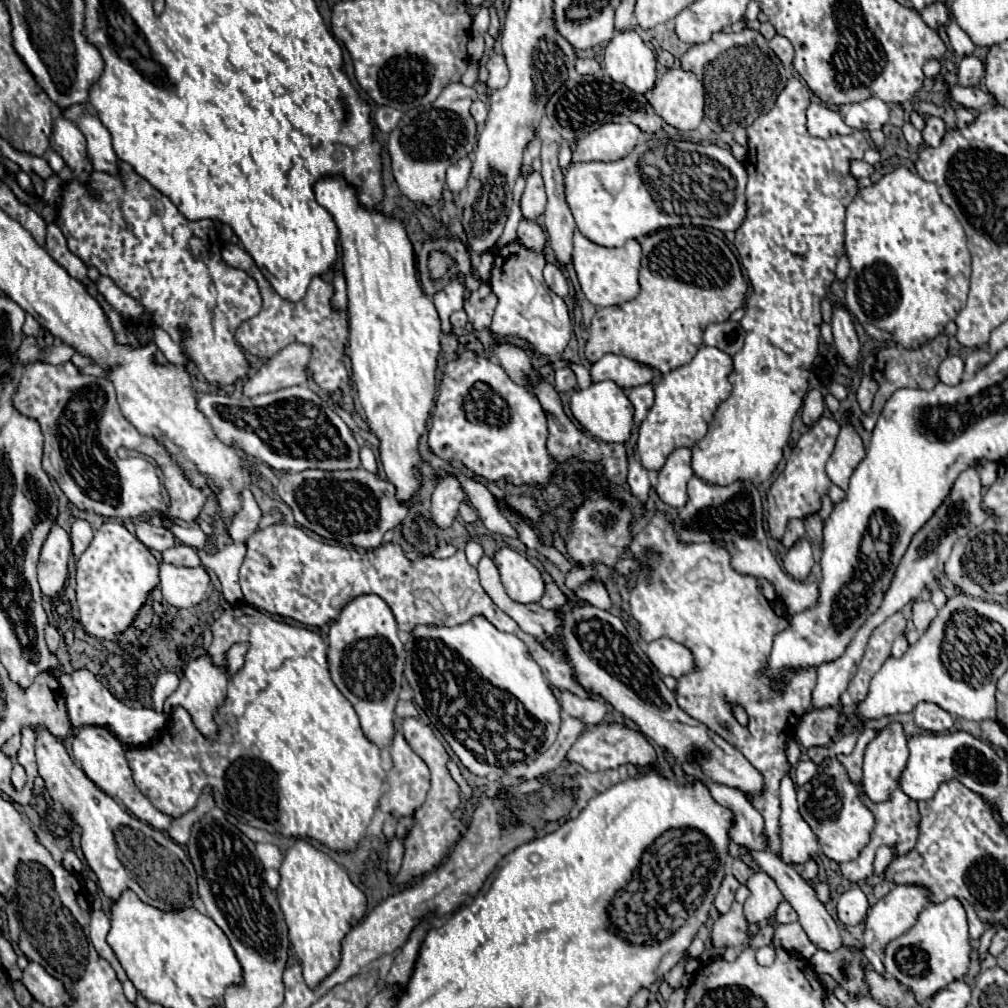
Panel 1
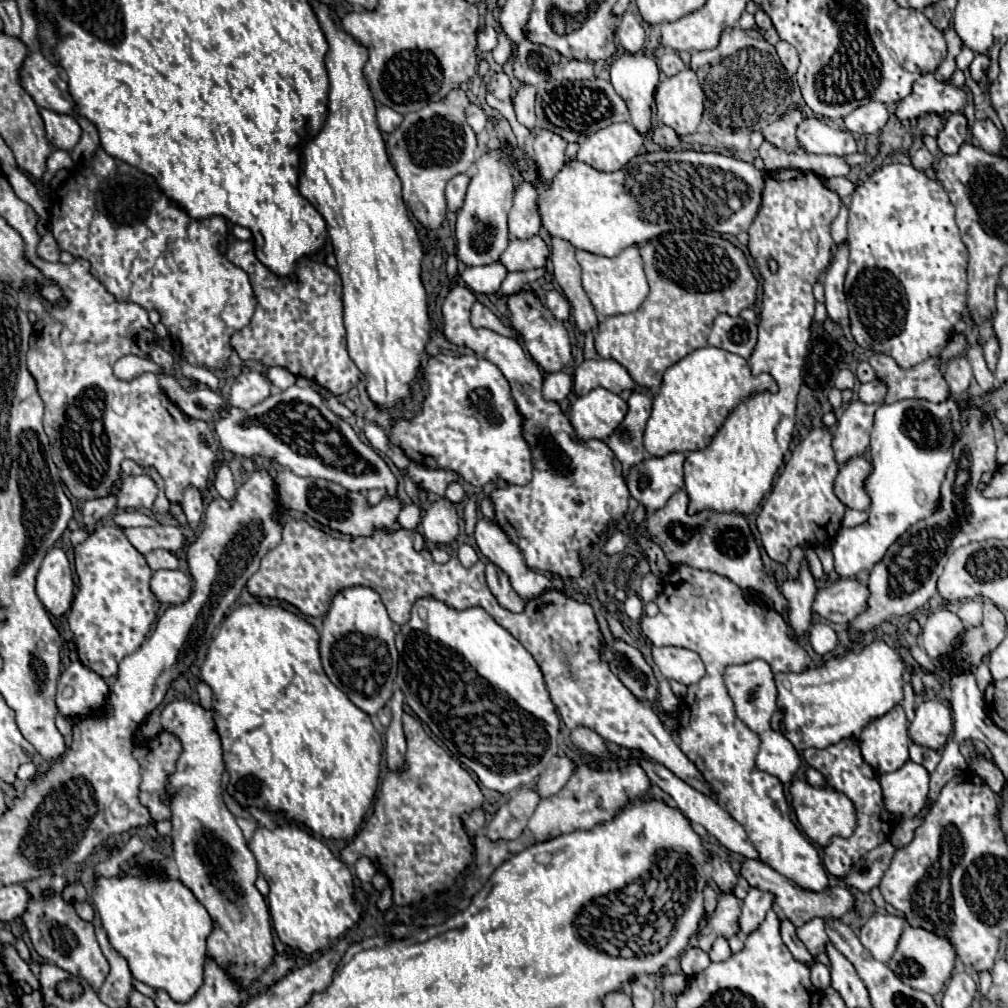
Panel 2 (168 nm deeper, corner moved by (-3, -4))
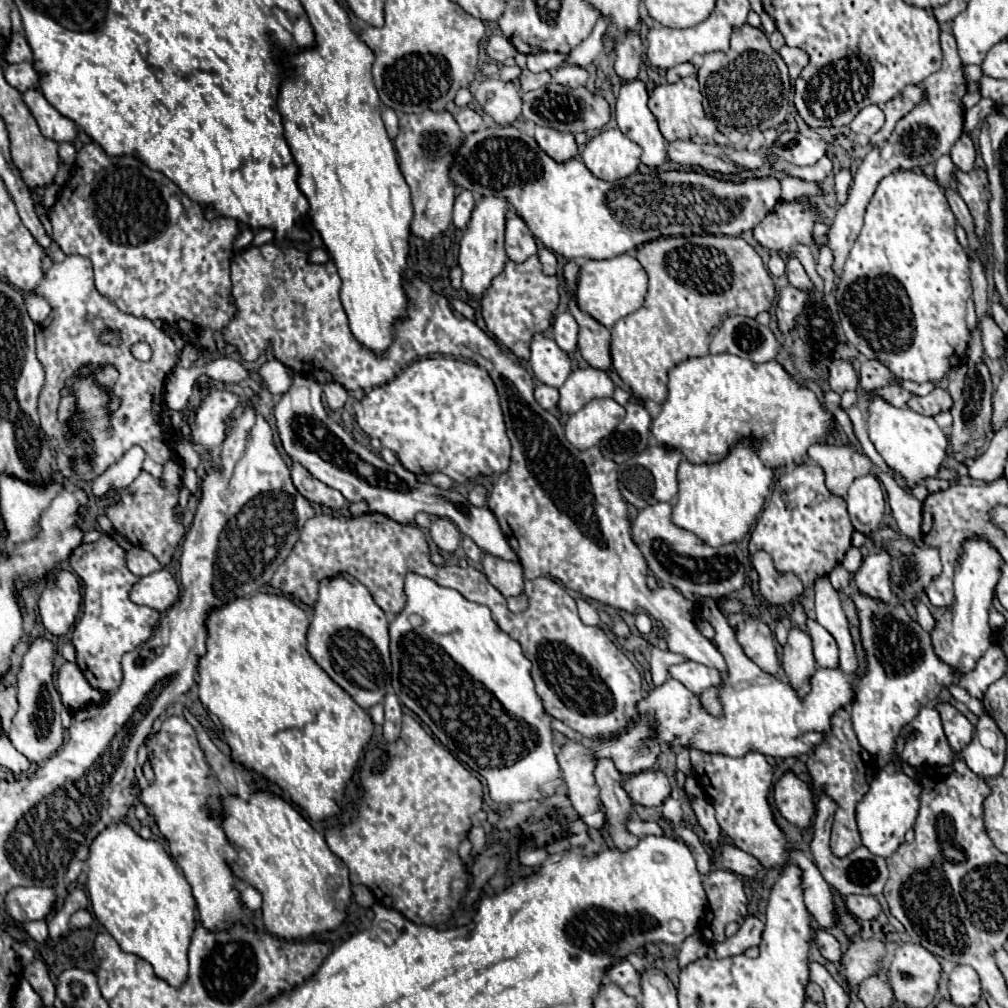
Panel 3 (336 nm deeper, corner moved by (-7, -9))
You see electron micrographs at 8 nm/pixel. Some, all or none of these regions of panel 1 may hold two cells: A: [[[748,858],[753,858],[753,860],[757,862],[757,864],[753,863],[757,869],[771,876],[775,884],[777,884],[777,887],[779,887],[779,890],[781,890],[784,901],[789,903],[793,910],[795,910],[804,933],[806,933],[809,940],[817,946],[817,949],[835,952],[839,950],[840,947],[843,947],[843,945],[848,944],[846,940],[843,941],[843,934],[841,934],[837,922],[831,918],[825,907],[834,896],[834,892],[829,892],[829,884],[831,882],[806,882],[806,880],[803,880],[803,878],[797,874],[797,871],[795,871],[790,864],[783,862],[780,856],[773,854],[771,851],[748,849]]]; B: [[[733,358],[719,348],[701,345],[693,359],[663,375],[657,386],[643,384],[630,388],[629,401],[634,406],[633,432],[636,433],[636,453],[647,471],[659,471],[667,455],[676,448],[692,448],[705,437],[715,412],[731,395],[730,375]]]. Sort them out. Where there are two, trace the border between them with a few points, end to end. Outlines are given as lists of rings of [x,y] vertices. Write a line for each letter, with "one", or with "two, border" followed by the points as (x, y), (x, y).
A: two, border (811, 882), (814, 895), (824, 905)
B: two, border (654, 386), (654, 401), (640, 422), (636, 433)

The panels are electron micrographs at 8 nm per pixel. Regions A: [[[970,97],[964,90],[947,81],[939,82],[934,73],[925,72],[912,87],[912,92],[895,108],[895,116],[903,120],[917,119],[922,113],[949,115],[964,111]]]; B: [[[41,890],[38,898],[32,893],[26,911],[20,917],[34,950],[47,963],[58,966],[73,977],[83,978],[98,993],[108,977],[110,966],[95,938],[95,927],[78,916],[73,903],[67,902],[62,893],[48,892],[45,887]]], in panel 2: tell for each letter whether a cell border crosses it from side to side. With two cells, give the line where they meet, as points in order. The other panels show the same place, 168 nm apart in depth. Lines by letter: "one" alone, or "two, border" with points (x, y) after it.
A: one
B: one

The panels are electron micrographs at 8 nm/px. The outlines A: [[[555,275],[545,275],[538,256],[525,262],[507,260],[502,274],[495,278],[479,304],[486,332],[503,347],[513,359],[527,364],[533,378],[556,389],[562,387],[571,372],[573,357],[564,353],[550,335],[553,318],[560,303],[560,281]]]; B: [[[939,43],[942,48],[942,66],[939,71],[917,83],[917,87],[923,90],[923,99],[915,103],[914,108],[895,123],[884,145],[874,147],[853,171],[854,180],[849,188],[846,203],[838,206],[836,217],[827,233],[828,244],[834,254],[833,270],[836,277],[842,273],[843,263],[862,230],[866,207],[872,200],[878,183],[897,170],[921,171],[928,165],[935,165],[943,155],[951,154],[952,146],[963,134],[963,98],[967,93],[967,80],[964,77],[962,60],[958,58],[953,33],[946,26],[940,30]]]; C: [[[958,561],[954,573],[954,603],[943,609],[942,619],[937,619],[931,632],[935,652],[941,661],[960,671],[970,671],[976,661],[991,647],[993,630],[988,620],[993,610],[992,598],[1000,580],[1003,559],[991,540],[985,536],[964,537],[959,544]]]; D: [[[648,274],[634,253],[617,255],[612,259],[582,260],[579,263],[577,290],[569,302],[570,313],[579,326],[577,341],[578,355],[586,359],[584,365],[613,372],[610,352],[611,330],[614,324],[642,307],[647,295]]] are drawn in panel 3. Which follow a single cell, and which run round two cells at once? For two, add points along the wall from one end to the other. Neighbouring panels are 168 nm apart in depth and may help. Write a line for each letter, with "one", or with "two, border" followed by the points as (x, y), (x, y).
A: two, border (549, 334), (538, 333), (533, 338), (530, 343), (530, 356), (527, 364)
B: one
C: one
D: two, border (573, 297), (580, 310), (610, 330)

